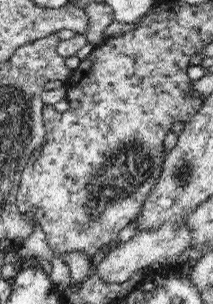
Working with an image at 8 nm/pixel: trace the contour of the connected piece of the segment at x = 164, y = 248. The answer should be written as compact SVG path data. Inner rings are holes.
M179 217L162 224L158 230L142 230L128 241L119 243L105 257L100 257L100 262L95 266L96 276L104 283L126 282L137 270L145 269L158 262L162 265L174 263L181 252L184 252L192 242L192 231L182 223Z

